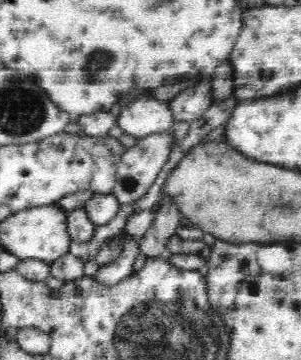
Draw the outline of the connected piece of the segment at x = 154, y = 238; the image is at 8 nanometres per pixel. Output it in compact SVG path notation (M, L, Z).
M165 198L155 213L149 229L138 241L140 253L146 258L166 258L163 252L167 250L167 242L171 236L175 236L177 228L184 220L173 199L169 201Z

